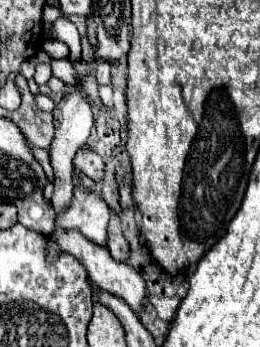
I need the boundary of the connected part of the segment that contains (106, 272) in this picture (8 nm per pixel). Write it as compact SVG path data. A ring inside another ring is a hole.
M54 229L50 237L60 245L62 251L74 255L78 261L82 261L82 265L86 265L88 277L94 285L98 285L100 289L104 289L104 291L120 297L120 299L124 299L136 313L140 311L140 307L146 303L146 287L144 287L142 277L130 265L112 259L110 251L106 247L92 245L92 241L88 241L82 233L76 233L76 229Z

